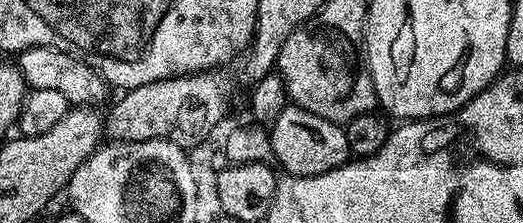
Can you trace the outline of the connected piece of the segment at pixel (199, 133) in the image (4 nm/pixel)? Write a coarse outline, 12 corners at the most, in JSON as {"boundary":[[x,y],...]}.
{"boundary":[[216,71],[127,90],[107,114],[116,143],[189,151],[225,120]]}

